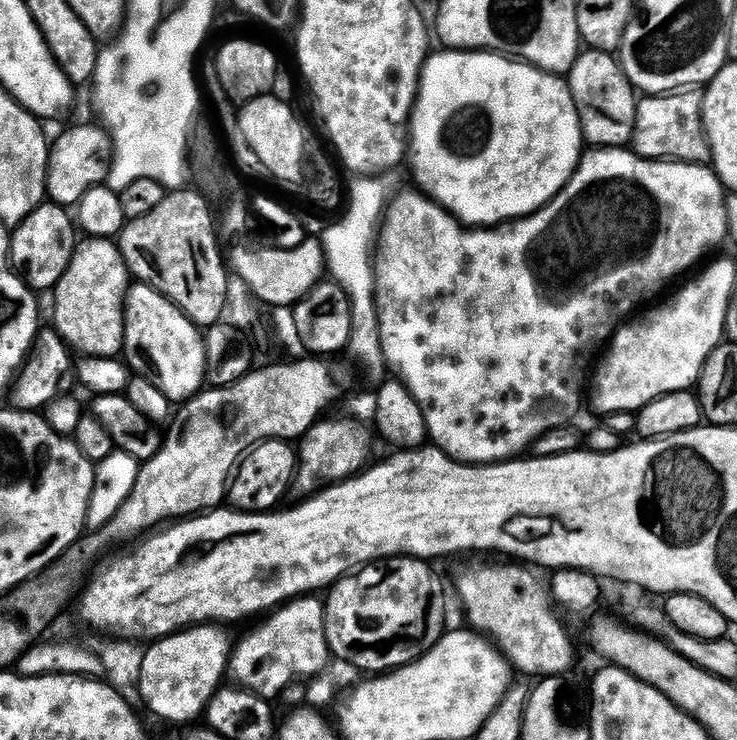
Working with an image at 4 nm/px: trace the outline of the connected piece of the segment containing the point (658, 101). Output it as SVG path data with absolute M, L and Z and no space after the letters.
M680 90L675 94L652 94L647 98L641 99L636 105L636 130L632 134L630 141L631 147L634 149L637 156L645 156L647 160L675 160L686 164L704 164L709 159L710 153L708 150L708 137L704 135L704 120L700 116L700 105L702 96L696 90Z

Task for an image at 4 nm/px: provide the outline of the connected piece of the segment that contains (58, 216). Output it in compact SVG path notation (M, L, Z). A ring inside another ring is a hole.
M45 202L39 204L21 224L15 225L10 236L10 264L17 276L33 290L55 289L72 261L74 251L74 220L67 207Z

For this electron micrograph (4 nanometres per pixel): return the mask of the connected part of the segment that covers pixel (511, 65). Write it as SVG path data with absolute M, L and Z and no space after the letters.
M440 50L437 56L436 53L429 55L424 70L420 73L420 86L410 117L412 172L420 183L419 191L429 198L434 198L441 208L452 213L465 226L500 226L537 212L548 201L553 200L560 193L560 189L571 180L572 173L576 171L582 159L580 147L585 147L585 144L586 137L580 126L580 116L576 113L576 103L572 101L572 91L559 75L543 72L541 68L533 68L527 62L509 58L504 54L483 50Z

